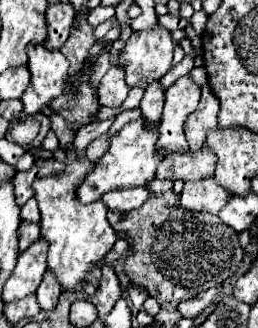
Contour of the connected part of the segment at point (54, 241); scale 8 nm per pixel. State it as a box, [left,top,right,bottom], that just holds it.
[34,145,116,291]

